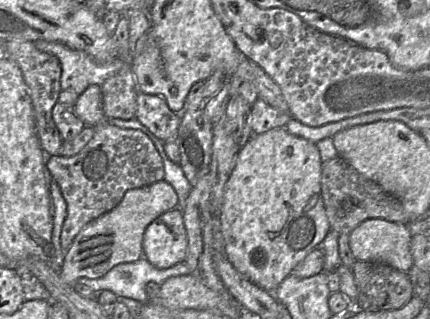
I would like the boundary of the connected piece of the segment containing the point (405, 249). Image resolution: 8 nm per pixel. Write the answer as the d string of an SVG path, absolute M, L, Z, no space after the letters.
M370 218L349 233L349 246L356 260L383 262L407 272L413 266L411 238L405 223Z

